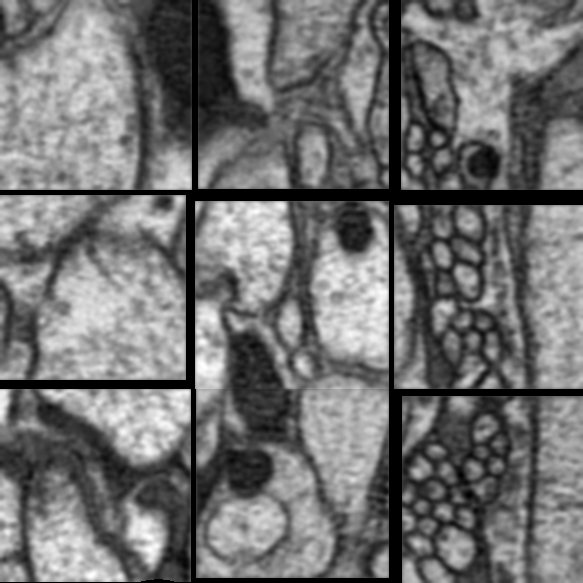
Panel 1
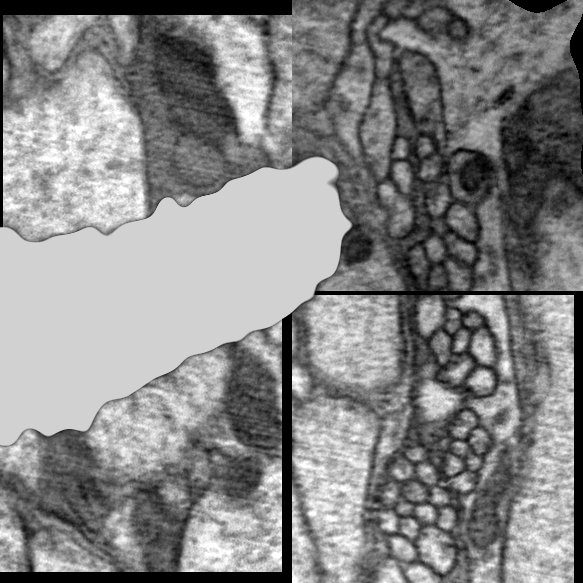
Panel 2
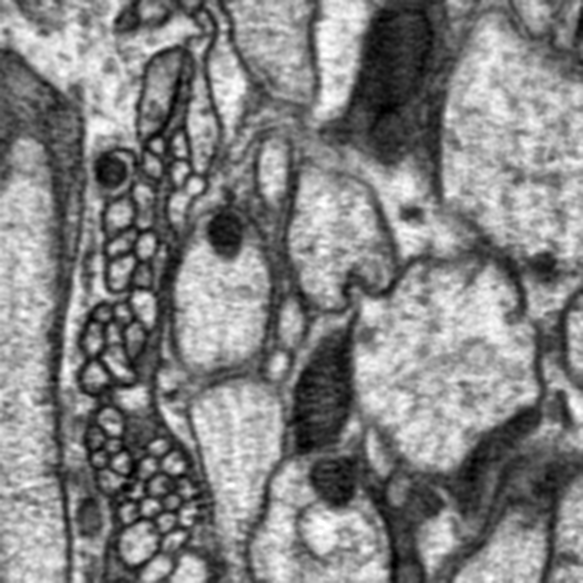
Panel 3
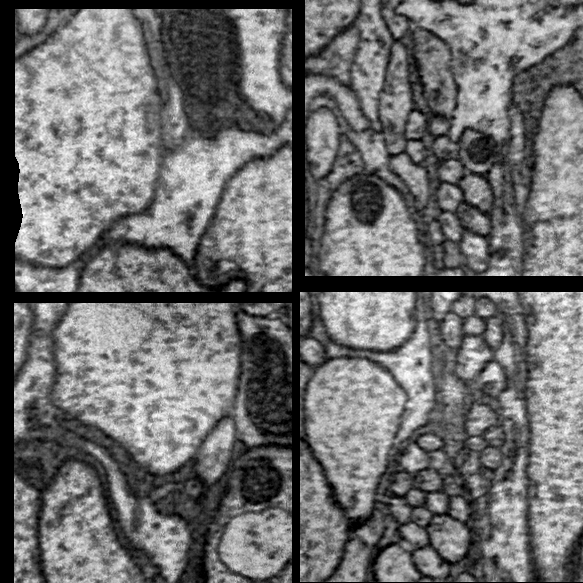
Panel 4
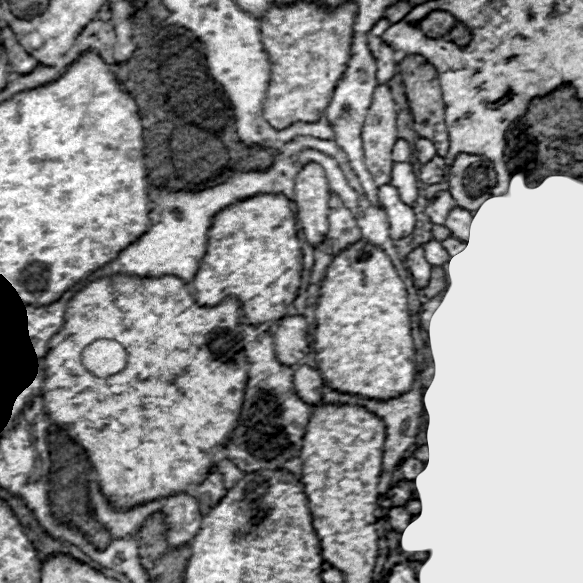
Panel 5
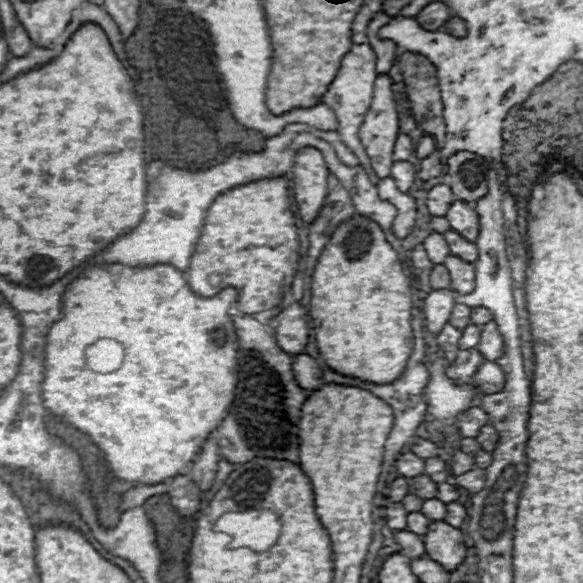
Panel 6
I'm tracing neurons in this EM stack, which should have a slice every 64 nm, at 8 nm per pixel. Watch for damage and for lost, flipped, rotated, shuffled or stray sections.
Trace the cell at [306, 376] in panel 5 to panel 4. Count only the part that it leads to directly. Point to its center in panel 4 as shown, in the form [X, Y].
[313, 352]

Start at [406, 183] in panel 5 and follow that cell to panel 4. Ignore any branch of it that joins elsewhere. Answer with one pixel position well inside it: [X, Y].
[416, 150]

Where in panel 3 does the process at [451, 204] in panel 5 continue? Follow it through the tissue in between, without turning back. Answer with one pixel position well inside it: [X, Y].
[142, 194]

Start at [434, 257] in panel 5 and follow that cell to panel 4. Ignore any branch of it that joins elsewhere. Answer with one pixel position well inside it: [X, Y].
[450, 223]

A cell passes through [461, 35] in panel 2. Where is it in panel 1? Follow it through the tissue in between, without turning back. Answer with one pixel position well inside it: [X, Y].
[465, 12]

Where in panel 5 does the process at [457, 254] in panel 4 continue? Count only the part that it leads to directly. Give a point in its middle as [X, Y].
[437, 284]

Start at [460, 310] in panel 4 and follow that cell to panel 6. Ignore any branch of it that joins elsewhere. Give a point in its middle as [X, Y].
[461, 319]

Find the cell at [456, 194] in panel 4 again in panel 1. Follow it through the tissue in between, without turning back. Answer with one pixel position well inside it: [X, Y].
[443, 228]

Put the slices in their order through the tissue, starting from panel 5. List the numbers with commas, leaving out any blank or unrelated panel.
5, 2, 6, 3, 1, 4

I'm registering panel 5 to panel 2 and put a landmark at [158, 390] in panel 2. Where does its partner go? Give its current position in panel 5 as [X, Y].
[168, 401]

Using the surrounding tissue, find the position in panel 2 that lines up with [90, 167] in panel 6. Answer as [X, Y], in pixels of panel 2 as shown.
[93, 181]

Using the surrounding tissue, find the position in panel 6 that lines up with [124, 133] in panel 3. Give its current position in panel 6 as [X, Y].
[458, 133]

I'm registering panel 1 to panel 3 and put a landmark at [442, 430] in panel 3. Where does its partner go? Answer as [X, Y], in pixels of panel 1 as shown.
[136, 428]

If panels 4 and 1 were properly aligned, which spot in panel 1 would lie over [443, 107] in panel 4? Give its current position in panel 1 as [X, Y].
[442, 118]

